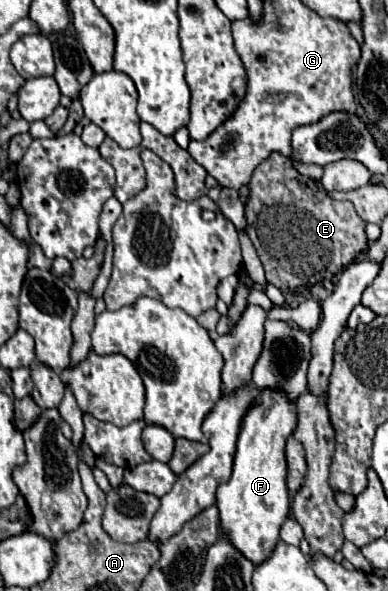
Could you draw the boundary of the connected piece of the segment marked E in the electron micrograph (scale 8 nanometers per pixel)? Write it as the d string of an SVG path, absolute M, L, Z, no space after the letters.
M272 153L254 171L250 181L250 201L246 205L246 221L248 237L258 251L268 283L282 291L294 291L298 287L310 287L332 279L334 273L342 271L342 267L350 265L358 253L368 249L366 223L354 211L354 205L350 201L330 199L320 181L300 175L292 167L292 161L280 153Z

